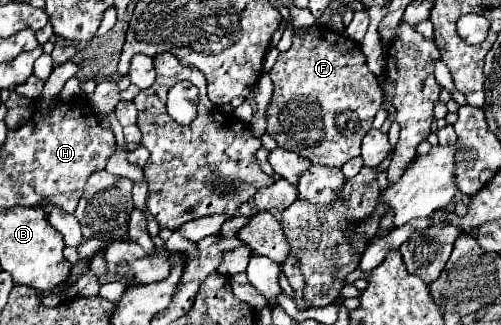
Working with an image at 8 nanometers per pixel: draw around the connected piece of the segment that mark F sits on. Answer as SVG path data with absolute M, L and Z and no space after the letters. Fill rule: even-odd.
M323 27L295 29L293 39L297 39L295 45L289 51L281 53L275 67L269 71L269 77L275 85L275 93L267 111L267 133L277 141L279 147L295 151L311 163L341 167L343 175L351 179L363 167L363 159L357 157L361 151L361 139L371 129L373 117L383 103L377 77L367 69L365 55L359 43L347 39L341 33L331 33Z

